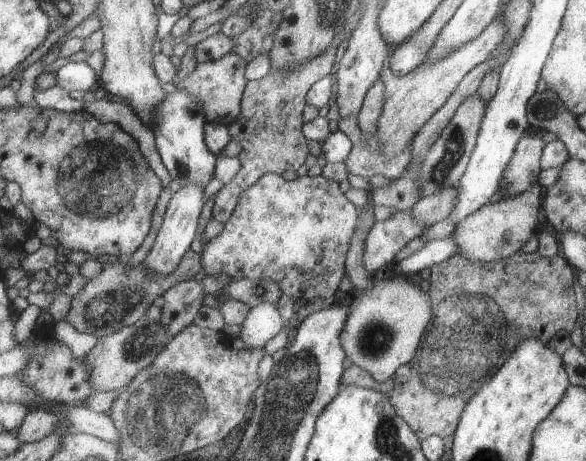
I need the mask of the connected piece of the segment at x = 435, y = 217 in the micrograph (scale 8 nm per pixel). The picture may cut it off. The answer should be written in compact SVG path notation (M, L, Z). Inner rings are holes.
M449 187L423 196L410 210L420 223L433 225L449 217L458 199L458 188Z

